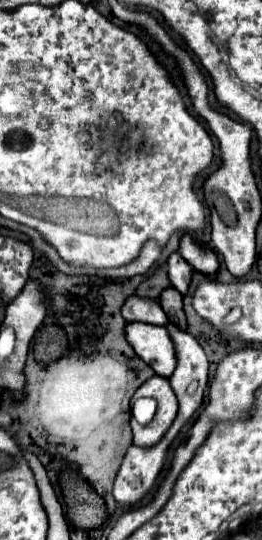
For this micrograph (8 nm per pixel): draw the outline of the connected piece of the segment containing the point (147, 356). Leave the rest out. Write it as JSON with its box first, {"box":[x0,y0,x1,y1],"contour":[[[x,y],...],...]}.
{"box":[126,323,176,379],"contour":[[[128,323],[126,339],[134,347],[136,355],[156,371],[156,375],[170,379],[176,367],[176,357],[174,341],[170,339],[170,331],[166,327]]]}

